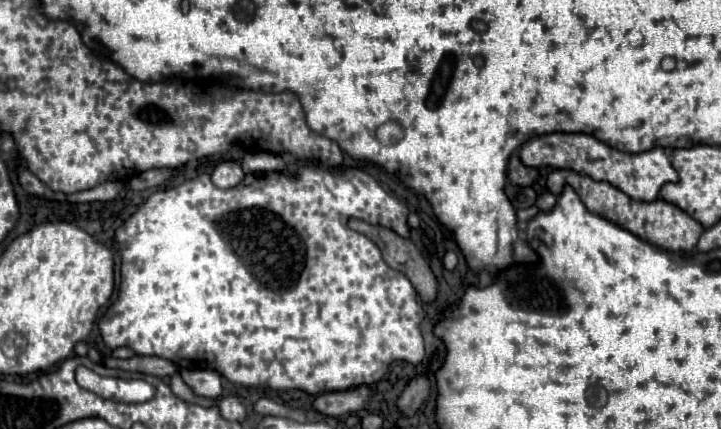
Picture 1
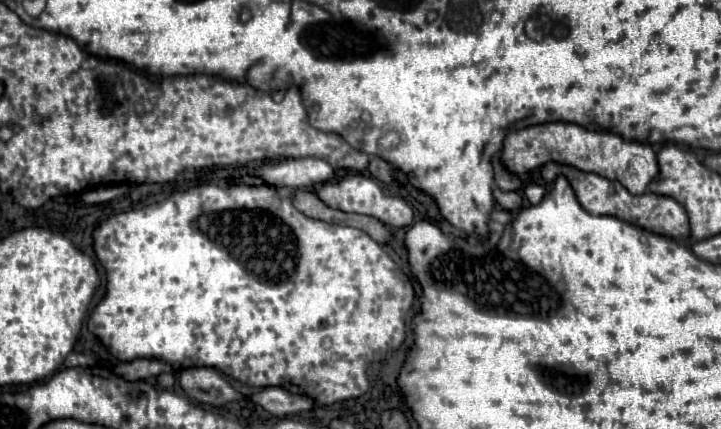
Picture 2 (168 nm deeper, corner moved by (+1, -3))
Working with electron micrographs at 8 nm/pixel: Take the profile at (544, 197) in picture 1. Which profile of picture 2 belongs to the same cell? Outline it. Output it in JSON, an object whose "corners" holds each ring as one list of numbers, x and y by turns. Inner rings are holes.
{"corners":[[531,183,524,189,524,193,526,193,526,197,528,197,528,201,530,201,531,204,536,205,538,204,542,198,546,194,545,187,541,185,537,185,534,183]]}

